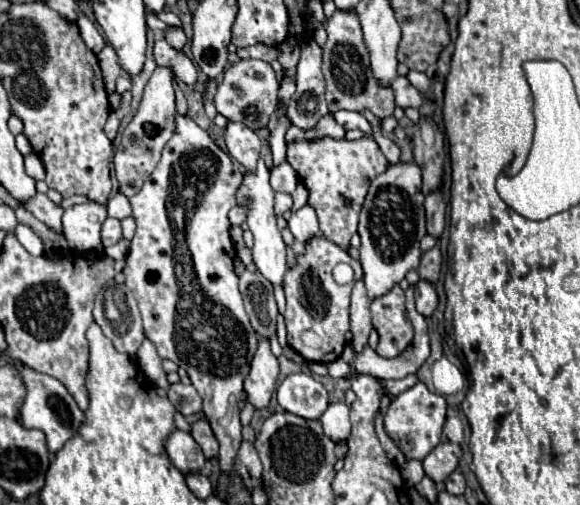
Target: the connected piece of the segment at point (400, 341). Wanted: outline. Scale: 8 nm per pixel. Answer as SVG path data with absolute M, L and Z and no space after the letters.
M395 285L383 297L377 297L371 305L373 327L379 333L377 353L381 357L397 357L413 341L413 325L405 309L405 293Z

